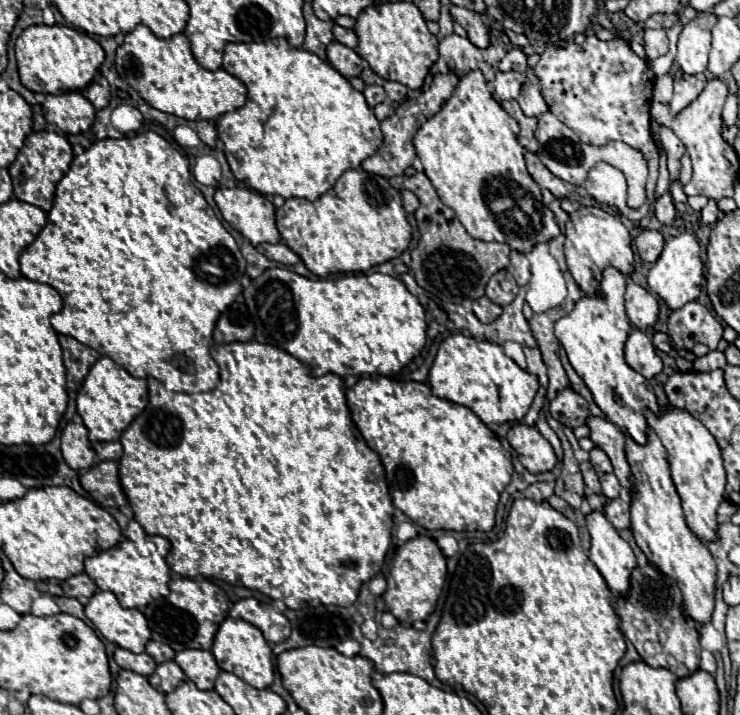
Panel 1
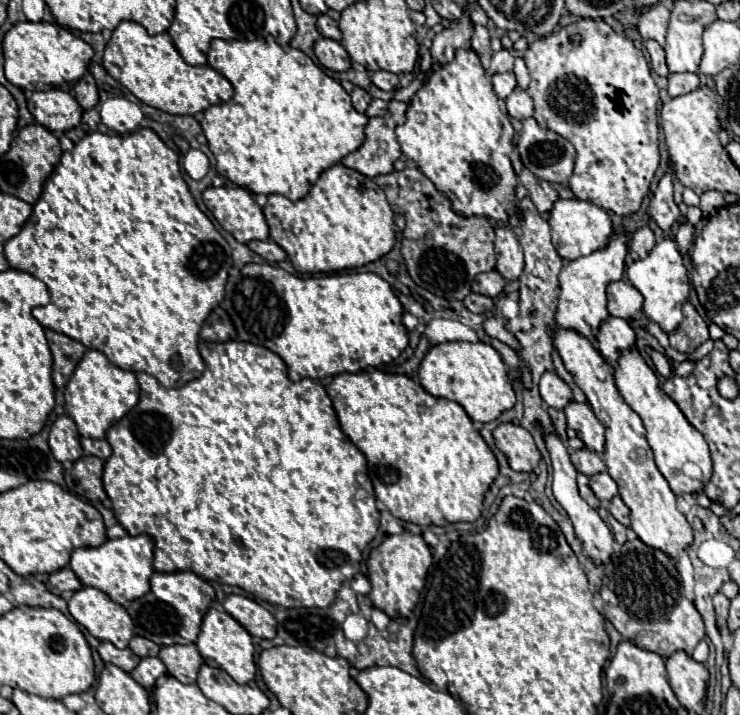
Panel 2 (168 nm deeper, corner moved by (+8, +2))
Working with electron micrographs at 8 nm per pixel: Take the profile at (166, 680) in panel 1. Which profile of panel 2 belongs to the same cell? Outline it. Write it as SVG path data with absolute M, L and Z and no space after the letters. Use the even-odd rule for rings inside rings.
M142 658L138 666L130 672L130 676L146 690L152 690L162 674L166 674L166 666L160 658Z

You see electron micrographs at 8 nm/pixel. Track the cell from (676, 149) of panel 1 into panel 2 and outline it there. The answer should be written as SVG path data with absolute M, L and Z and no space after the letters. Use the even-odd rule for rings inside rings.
M672 168L666 170L666 174L662 176L662 180L658 182L656 192L650 198L648 204L648 214L656 220L656 224L668 232L672 228L672 224L678 220L680 210L672 198Z

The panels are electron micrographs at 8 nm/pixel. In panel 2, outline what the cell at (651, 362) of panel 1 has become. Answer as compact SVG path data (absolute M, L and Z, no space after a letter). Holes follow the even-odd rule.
M608 316L606 322L602 322L602 326L598 328L596 344L600 354L610 364L614 364L620 356L620 350L632 348L636 344L636 334L634 334L634 328L628 324L628 320Z

